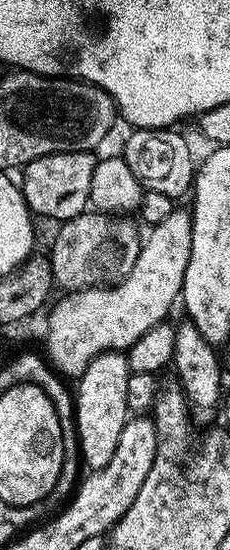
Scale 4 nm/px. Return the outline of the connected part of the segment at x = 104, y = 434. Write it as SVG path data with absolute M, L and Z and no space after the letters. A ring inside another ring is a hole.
M104 351L87 365L87 369L76 380L75 418L77 445L80 458L89 466L90 472L103 469L119 445L119 433L123 425L131 418L131 400L128 393L128 381L131 372L129 360L122 352Z

